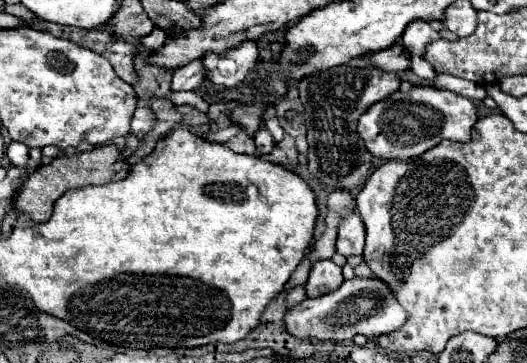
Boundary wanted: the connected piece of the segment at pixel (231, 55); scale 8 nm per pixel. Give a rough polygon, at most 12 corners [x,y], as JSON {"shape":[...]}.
{"shape":[[254,41],[224,53],[206,53],[208,79],[238,87],[258,61]]}

